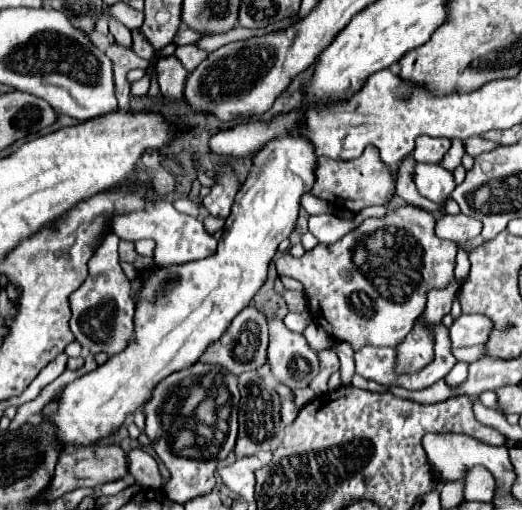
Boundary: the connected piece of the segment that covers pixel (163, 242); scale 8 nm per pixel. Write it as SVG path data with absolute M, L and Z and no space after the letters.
M145 199L145 209L129 215L117 215L113 219L113 233L119 239L125 241L139 241L139 239L151 239L155 241L155 251L153 251L153 261L159 267L165 265L183 265L189 261L205 259L215 253L217 241L215 237L207 235L203 229L203 223L195 217L183 215L175 211L175 207L165 201L165 199Z

